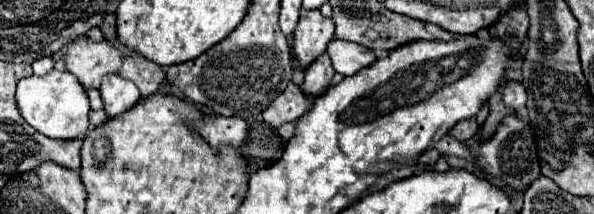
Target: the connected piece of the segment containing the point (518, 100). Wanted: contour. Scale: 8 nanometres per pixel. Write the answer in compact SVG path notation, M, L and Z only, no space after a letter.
M509 81L507 87L503 89L503 103L515 111L523 109L525 107L525 101L527 101L527 93L523 89L521 83L517 81Z

